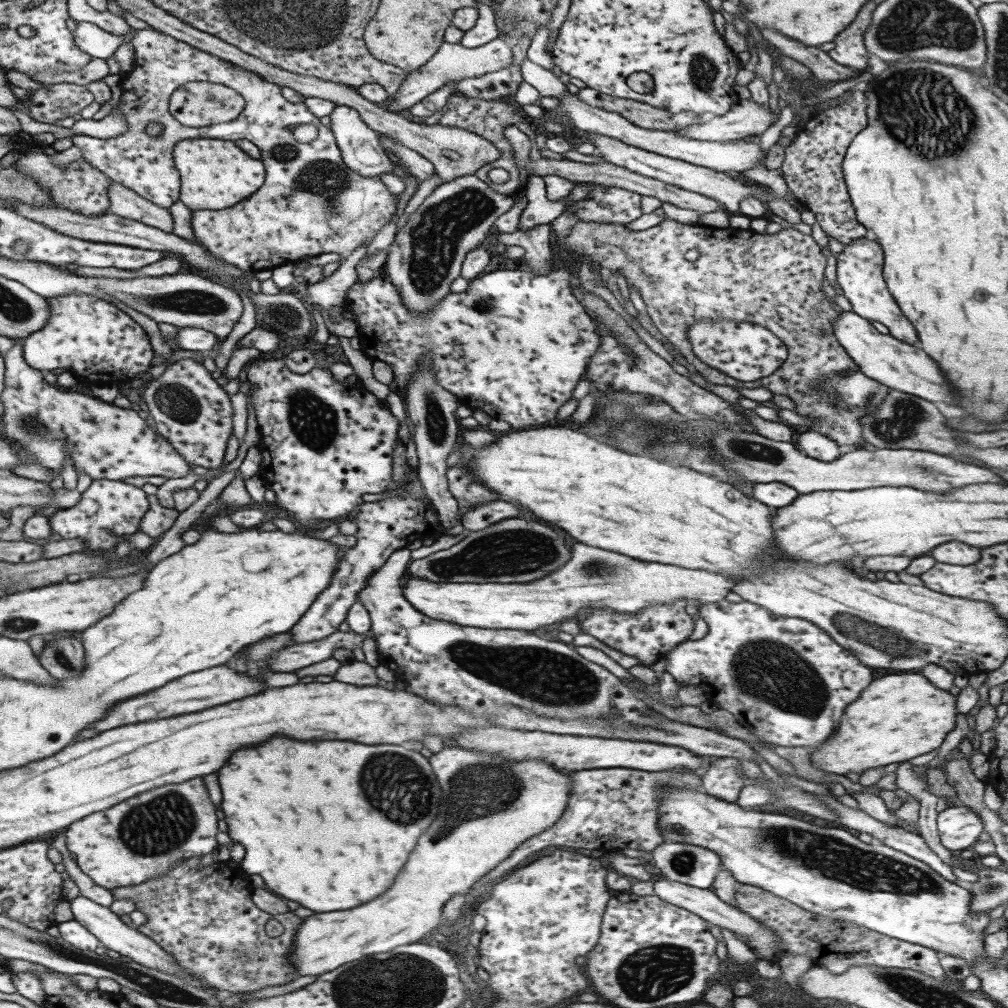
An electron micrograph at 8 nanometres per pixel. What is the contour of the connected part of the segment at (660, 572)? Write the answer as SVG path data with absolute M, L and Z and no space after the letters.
M574 544L570 550L572 560L556 572L530 582L437 583L408 574L403 588L404 598L434 620L467 627L533 631L564 618L574 618L580 608L588 606L634 613L642 608L674 603L678 599L698 600L700 606L718 603L736 585L736 580L724 574L674 564L640 562L586 544Z

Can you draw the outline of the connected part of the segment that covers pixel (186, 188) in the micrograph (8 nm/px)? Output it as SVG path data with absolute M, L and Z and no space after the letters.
M184 139L174 145L174 164L181 176L179 200L192 210L230 208L262 187L265 166L248 156L235 141L218 139Z

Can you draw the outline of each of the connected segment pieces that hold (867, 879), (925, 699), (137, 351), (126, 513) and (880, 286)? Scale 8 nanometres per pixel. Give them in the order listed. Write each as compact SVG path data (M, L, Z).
M664 787L664 789L662 789L662 799L660 799L660 805L658 805L658 814L660 814L660 817L658 817L658 828L660 828L662 836L664 836L664 840L667 842L680 842L680 844L696 844L696 846L714 850L714 852L720 856L722 866L736 878L737 885L742 884L760 888L770 895L788 900L791 904L798 906L802 911L807 911L812 915L820 915L824 917L824 919L846 922L848 925L856 924L856 926L864 926L864 928L874 930L873 932L878 932L880 935L936 950L940 955L945 954L964 958L968 964L972 963L974 959L990 957L984 952L983 940L985 937L982 936L982 931L990 924L989 913L972 915L969 912L969 907L973 899L969 891L966 890L966 885L945 880L945 878L937 874L933 868L930 868L928 864L916 860L916 858L908 856L908 854L898 852L898 850L894 850L894 848L879 843L864 843L858 839L856 833L842 826L838 828L820 828L820 826L814 826L814 824L808 824L808 822L802 822L802 820L784 816L784 814L743 810L742 807L738 806L735 802L724 802L724 800L712 798L712 796L708 796L702 791L692 791L692 789L680 787Z
M902 672L874 679L852 704L848 704L836 734L820 748L812 749L810 762L822 772L838 776L850 772L861 775L870 768L928 754L940 748L948 732L956 727L956 697L934 688L920 672Z
M70 294L70 296L46 299L48 299L48 311L52 311L52 314L48 316L46 326L23 339L23 356L28 366L41 372L66 368L78 378L84 378L90 384L100 385L119 385L130 382L136 378L136 374L144 374L148 370L154 357L150 338L131 316L118 309L116 305L104 302L96 296L88 296L88 294Z
M94 480L76 506L58 510L48 521L55 538L80 539L88 544L86 552L106 554L115 552L120 542L130 543L131 534L141 533L140 520L148 508L148 495L140 487L118 480Z
M866 237L858 238L852 244L846 244L836 259L837 283L840 284L843 295L850 300L852 311L870 322L880 322L888 328L889 334L894 338L908 344L919 345L918 333L914 325L904 316L884 280L884 253L878 241Z

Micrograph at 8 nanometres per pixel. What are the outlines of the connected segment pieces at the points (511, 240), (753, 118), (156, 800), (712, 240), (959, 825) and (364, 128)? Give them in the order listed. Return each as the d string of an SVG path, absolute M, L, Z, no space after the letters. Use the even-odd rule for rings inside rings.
M550 223L540 224L523 234L500 233L497 241L504 246L522 246L525 248L524 260L534 276L546 276L556 266L556 258L550 247Z
M737 99L730 112L716 116L709 122L692 123L676 134L690 140L706 142L738 141L750 135L761 135L780 116L771 111L768 104L758 104L752 99Z
M196 777L180 784L154 788L72 823L65 830L66 848L76 856L80 870L95 884L114 891L155 880L174 871L182 860L214 852L218 846L218 821L218 807L210 799L204 779Z
M568 210L558 216L553 228L553 236L558 240L558 244L572 256L582 256L583 262L588 260L606 282L613 276L616 277L617 273L624 275L628 286L633 286L640 293L647 306L646 312L660 334L665 336L710 384L720 384L733 389L768 388L771 396L790 397L796 403L793 412L811 420L810 428L805 430L824 434L843 449L857 448L863 442L859 418L871 414L868 409L875 409L881 404L890 388L864 375L834 336L832 323L840 312L832 308L832 301L823 293L824 290L829 290L824 276L826 255L822 253L811 234L806 235L790 227L768 236L764 233L755 233L750 228L711 228L701 224L682 224L668 218L642 231L633 231L620 224L586 222L582 232L574 232L574 226L578 222L580 218ZM688 250L699 252L697 260L691 262L684 257ZM698 319L728 319L762 325L780 337L788 350L788 358L770 376L746 383L734 380L724 372L704 364L694 354L692 344L688 340L688 327Z
M952 806L938 813L937 828L942 846L957 854L979 840L984 822L972 808Z
M338 105L329 116L331 119L330 128L334 133L342 160L350 170L364 176L364 178L372 178L372 176L378 176L386 173L386 171L394 173L395 166L380 144L379 133L372 130L360 118L360 114L356 109L350 108L350 106Z

